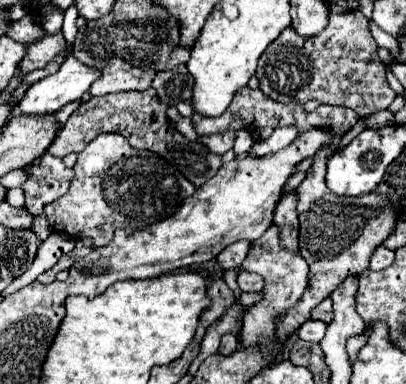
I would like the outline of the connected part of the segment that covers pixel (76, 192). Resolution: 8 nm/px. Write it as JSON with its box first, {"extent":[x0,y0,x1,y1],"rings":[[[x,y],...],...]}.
{"extent":[45,132,195,246],"rings":[[[107,132],[93,138],[83,152],[79,152],[77,162],[73,166],[73,180],[67,190],[57,202],[51,202],[45,206],[47,222],[53,230],[69,234],[73,238],[89,236],[93,238],[95,246],[103,246],[113,238],[115,228],[145,228],[149,224],[155,224],[159,220],[165,220],[171,216],[179,204],[195,192],[195,186],[171,164],[167,164],[161,156],[149,152],[149,150],[137,150],[129,144],[129,140],[121,134]]]}

